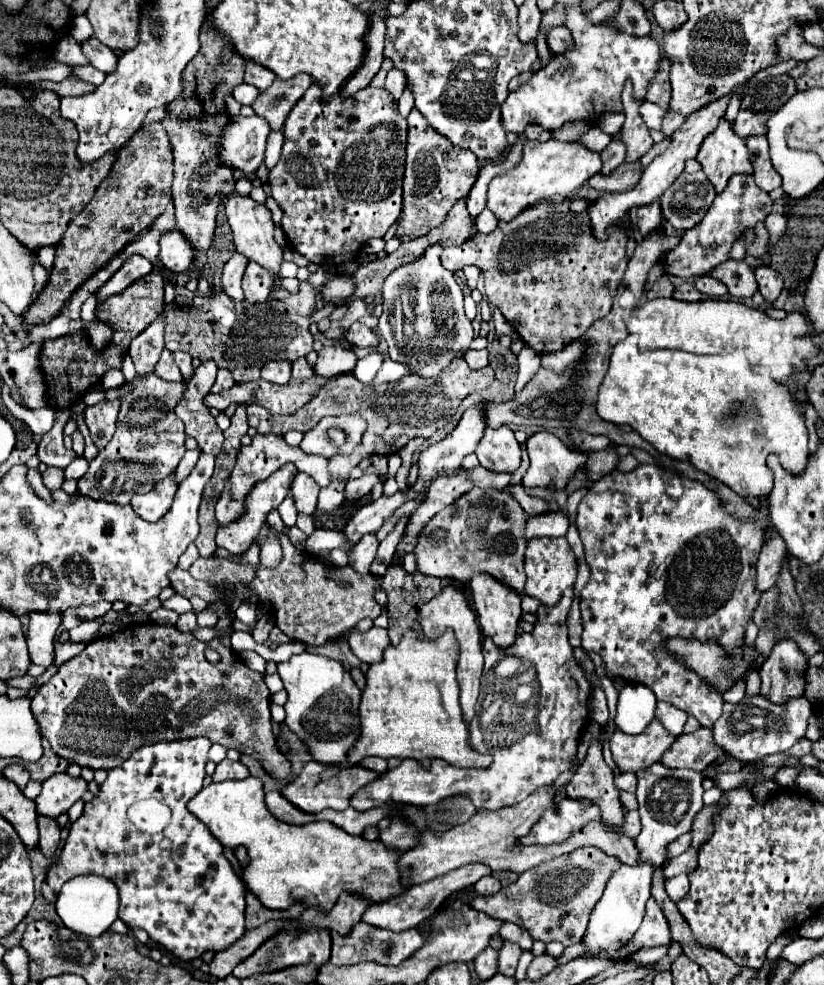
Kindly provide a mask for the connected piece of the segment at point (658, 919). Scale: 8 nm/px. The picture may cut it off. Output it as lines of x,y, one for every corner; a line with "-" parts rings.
651,897
647,901
647,913
645,919
639,927
639,931
633,935
633,939
629,941
627,955
623,955
623,961
629,961
633,953
637,953
639,949
647,949
647,947
659,947
659,945
669,945
669,923
663,915
663,911
659,909
657,901

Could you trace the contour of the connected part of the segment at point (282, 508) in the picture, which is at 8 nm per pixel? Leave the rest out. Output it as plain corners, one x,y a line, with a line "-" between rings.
291,485
287,492
287,499
279,505
279,515
281,515
283,523
285,523
285,527
293,527
293,523
297,519
297,511
295,511
295,503
291,499

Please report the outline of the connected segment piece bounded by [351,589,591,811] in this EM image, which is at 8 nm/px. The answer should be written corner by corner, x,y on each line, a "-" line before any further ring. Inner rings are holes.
567,589
561,597
561,601
553,607
541,605
537,615
539,621
535,623
533,637
527,637
527,633
519,635
517,641
509,649
497,649
497,645
485,637
483,641
483,655
485,655
485,667
481,675
481,697
475,707
475,717
471,719
471,745
473,749
491,755
493,765
485,769
459,769
453,767
441,759
431,763
431,769
419,767
415,761
405,759
397,769
385,771
379,779
371,781
363,789
351,795
351,807
357,811
367,811
381,805
429,805
439,803
445,797
451,795
469,795
477,809
503,809
509,805
515,805
523,801
527,795
531,795
535,789
543,785
551,785
561,773
571,769
571,763
577,755
579,745
579,731
587,719
587,697
591,693
591,685
585,679
585,671
579,667
579,663
573,657
573,647
567,641
567,613
571,609
571,603
575,599
575,591
-
523,687
523,691
533,687
533,697
527,701
527,697
521,697
519,703
517,693

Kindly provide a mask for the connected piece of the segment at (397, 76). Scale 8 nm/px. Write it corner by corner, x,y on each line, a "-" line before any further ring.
393,67
393,69
387,73
385,89
391,93
391,97
393,97
395,101
399,101
401,93
403,93
403,89
405,89
405,75
403,75
403,71
399,71
399,69

